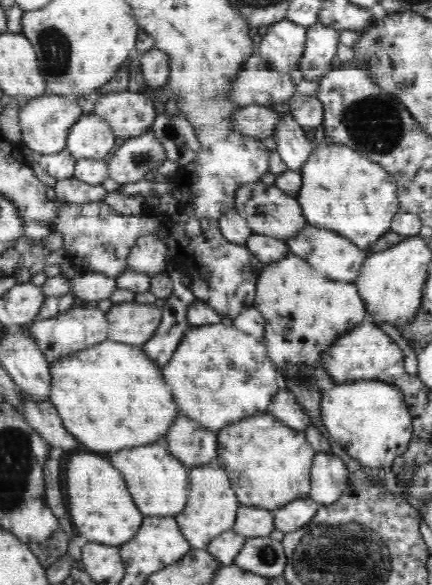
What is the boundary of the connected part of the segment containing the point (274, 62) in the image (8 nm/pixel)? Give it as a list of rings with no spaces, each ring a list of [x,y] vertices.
[[[289,21],[271,23],[263,35],[257,53],[272,70],[290,72],[298,69],[307,43],[307,28]]]

